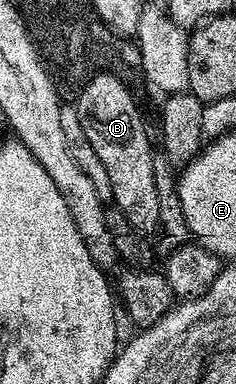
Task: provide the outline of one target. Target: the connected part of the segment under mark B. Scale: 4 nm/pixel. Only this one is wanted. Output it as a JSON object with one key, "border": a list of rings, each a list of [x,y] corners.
{"border":[[[100,72],[92,77],[76,98],[76,107],[80,114],[80,126],[84,126],[84,134],[88,134],[88,142],[92,142],[96,154],[100,154],[100,162],[104,162],[104,170],[108,170],[108,178],[112,181],[113,207],[124,210],[124,215],[136,230],[150,234],[157,229],[160,218],[160,202],[156,198],[156,178],[154,177],[155,149],[150,149],[150,136],[146,133],[146,124],[142,121],[142,112],[134,101],[131,89],[122,80],[116,79],[108,72]]]}

